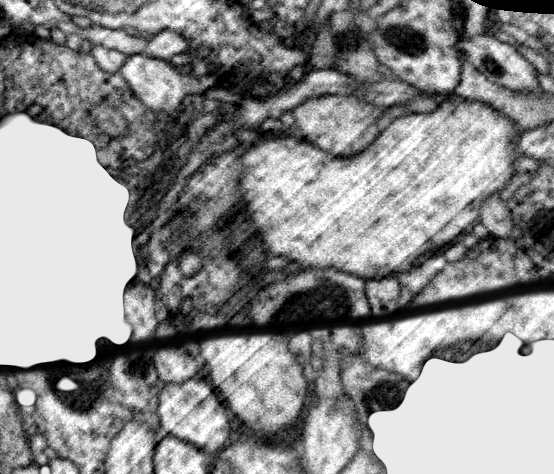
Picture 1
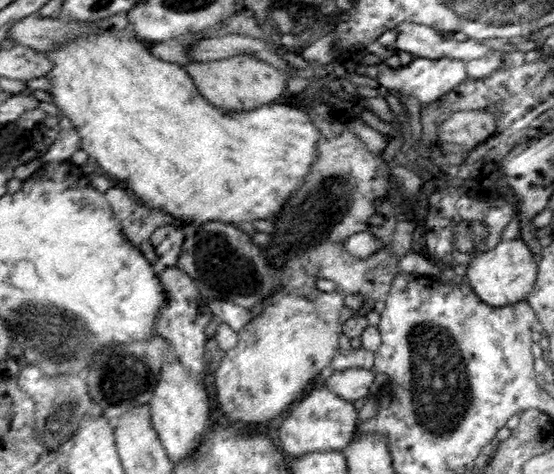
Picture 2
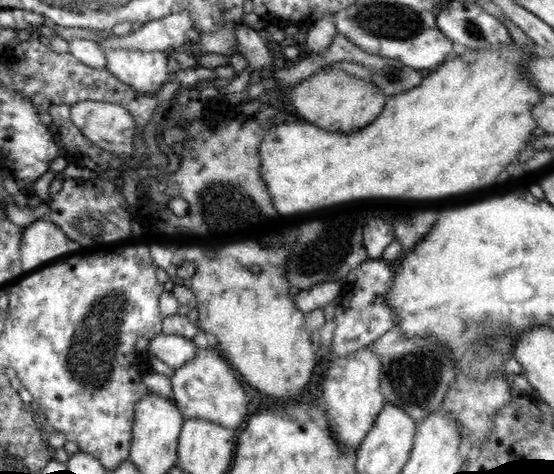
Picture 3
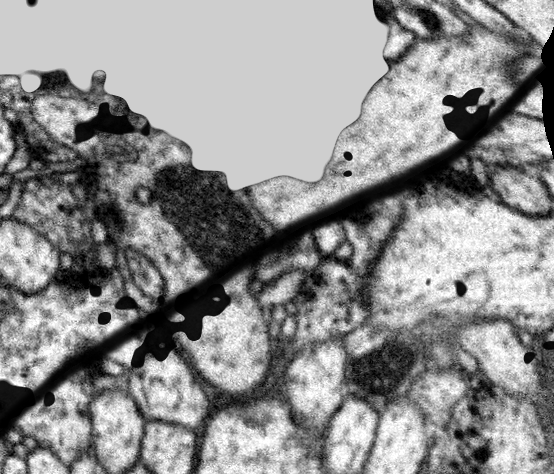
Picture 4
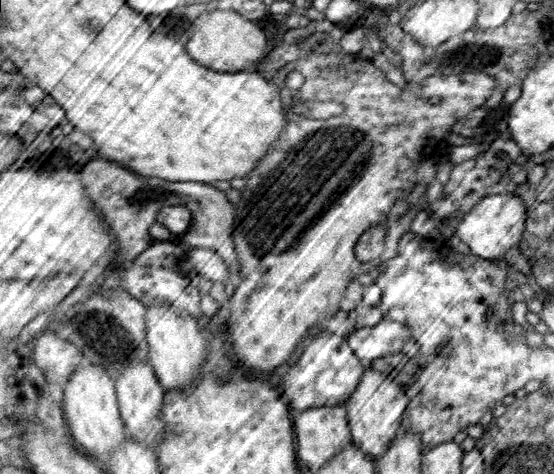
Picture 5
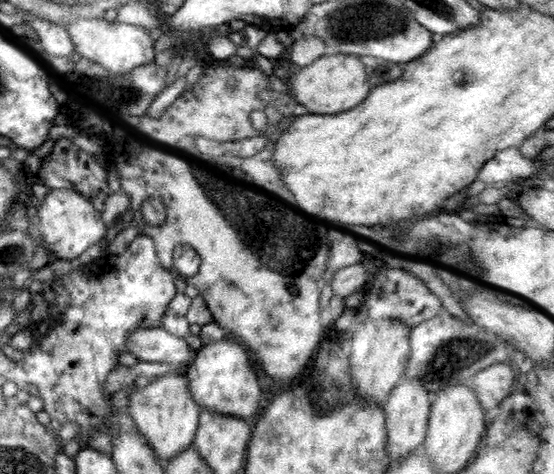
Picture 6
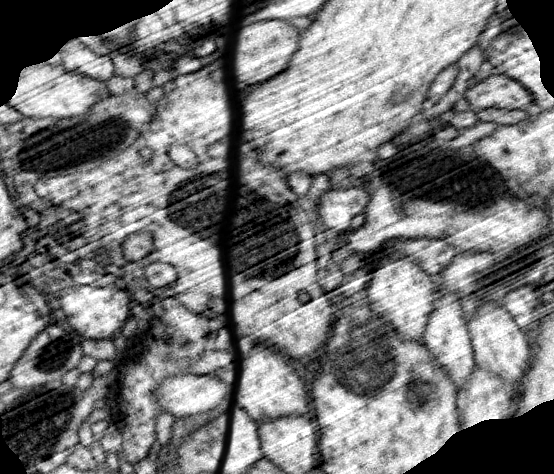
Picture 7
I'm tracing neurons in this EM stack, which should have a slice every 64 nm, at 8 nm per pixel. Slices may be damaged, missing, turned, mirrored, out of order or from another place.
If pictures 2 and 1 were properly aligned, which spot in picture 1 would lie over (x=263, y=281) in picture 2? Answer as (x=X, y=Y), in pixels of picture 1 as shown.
(x=278, y=315)

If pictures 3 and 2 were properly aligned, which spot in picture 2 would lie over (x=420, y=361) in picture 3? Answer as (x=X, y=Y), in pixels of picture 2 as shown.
(x=115, y=357)

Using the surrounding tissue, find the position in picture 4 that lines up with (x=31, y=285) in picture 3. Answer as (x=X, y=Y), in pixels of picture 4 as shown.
(x=7, y=316)

